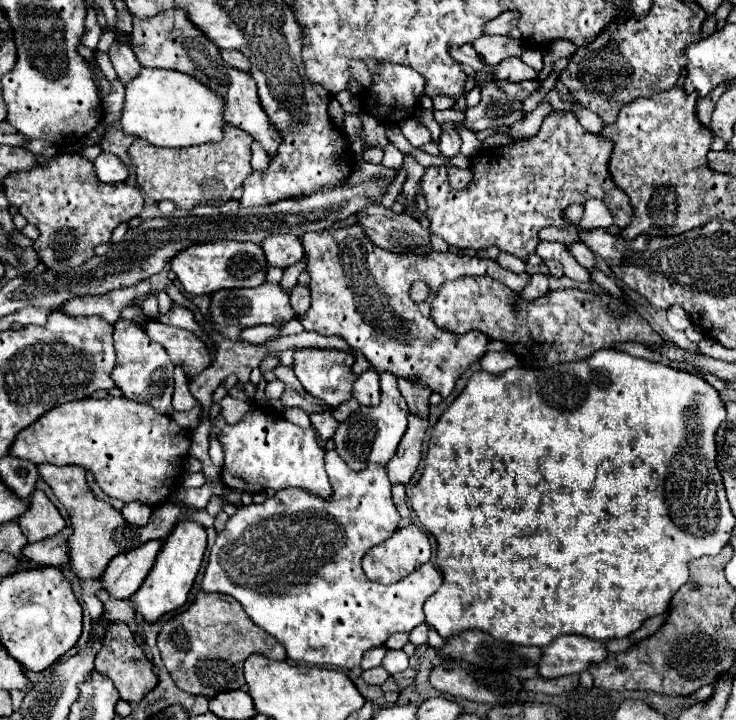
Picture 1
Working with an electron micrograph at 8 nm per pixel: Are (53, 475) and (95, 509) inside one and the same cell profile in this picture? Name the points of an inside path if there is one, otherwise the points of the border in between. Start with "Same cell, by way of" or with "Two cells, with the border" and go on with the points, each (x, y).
Same cell, by way of (74, 503)

